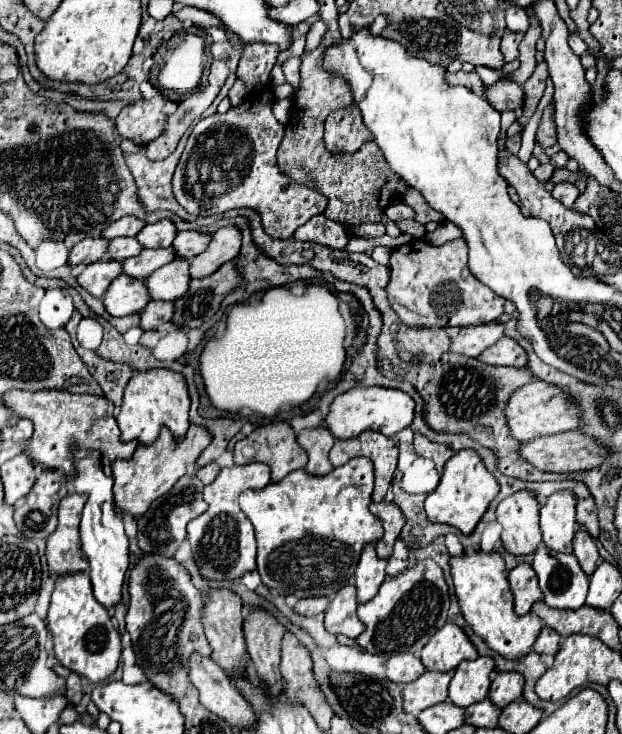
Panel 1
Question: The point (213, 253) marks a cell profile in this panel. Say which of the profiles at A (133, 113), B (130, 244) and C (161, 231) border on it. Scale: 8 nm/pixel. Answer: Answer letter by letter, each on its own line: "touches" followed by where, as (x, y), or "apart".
A: apart
B: apart
C: apart

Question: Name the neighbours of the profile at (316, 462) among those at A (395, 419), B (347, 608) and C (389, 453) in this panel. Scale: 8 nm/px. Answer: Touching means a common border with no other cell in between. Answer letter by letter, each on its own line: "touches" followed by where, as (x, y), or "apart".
A: touches (330, 432)
B: apart
C: touches (328, 455)

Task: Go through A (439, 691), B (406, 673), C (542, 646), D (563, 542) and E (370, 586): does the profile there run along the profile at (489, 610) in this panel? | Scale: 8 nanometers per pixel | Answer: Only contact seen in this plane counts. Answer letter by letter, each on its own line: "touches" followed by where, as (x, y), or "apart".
A: apart
B: apart
C: touches (537, 638)
D: apart
E: apart

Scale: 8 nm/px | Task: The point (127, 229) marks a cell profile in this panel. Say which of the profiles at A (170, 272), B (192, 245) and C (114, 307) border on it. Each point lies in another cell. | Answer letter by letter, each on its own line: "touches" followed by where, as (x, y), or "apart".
A: apart
B: apart
C: apart

